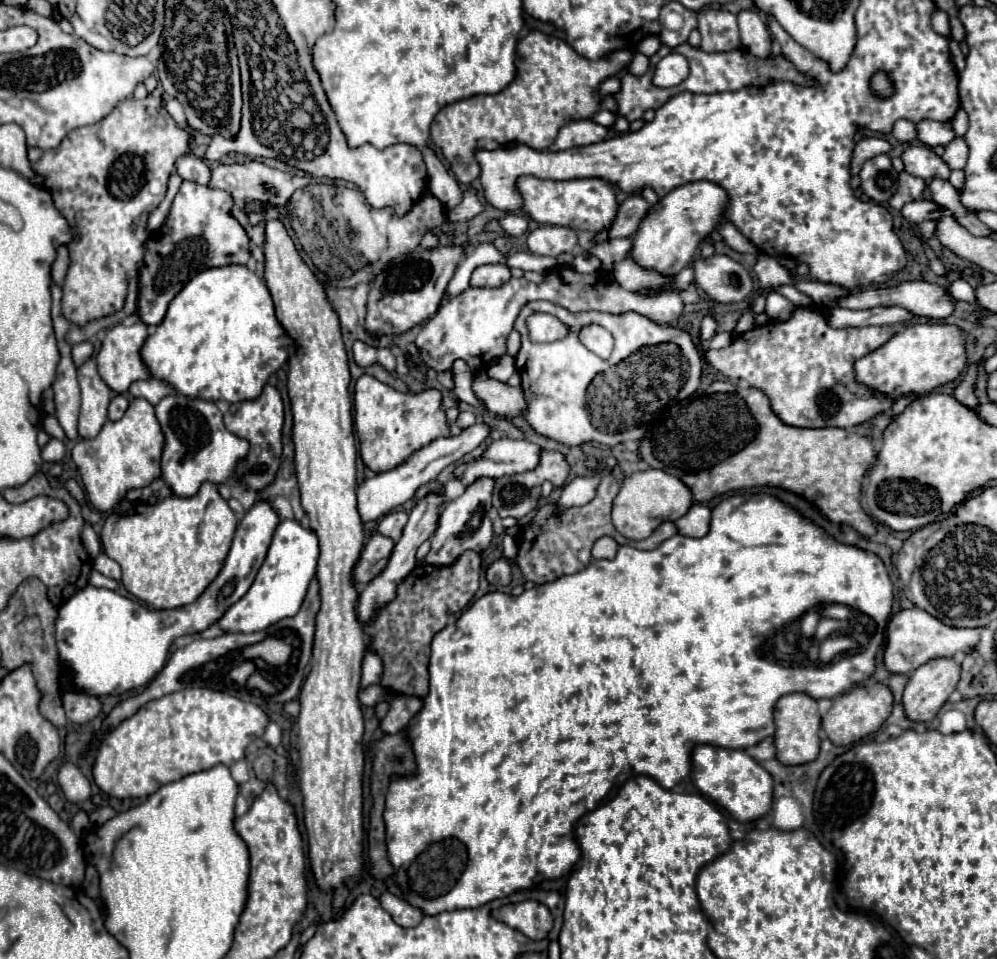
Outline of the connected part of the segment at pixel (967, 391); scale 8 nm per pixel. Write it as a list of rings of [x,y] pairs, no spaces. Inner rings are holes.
[[[973,363],[973,365],[969,365],[969,367],[967,367],[965,381],[960,383],[952,393],[953,397],[957,399],[957,401],[969,408],[973,408],[979,405],[974,388],[975,377],[977,377],[977,363]]]

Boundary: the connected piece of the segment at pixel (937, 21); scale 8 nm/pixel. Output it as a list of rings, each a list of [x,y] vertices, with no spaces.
[[[937,9],[937,15],[933,15],[933,29],[941,31],[941,35],[949,37],[949,17],[945,11]]]

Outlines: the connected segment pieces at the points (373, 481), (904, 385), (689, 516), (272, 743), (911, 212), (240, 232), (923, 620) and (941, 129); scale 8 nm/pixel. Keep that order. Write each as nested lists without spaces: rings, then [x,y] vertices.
[[[475,423],[467,429],[461,431],[461,435],[457,437],[447,437],[447,439],[435,439],[433,443],[429,443],[429,447],[423,447],[421,451],[413,453],[413,459],[405,461],[401,467],[395,467],[393,471],[387,471],[387,473],[381,473],[381,475],[373,475],[371,479],[365,479],[359,487],[357,487],[357,507],[359,507],[359,515],[361,515],[361,521],[363,523],[369,523],[369,521],[377,521],[381,517],[385,517],[387,513],[391,513],[393,509],[397,509],[399,505],[403,505],[405,501],[409,501],[415,491],[429,483],[429,481],[435,481],[437,475],[453,465],[455,461],[459,461],[463,455],[475,451],[491,433],[493,429],[487,425],[487,423]]]
[[[911,323],[895,333],[885,345],[861,357],[855,363],[855,379],[873,393],[883,393],[899,401],[907,393],[931,395],[937,387],[953,383],[965,369],[965,335],[955,325],[923,325]]]
[[[695,503],[683,517],[675,522],[678,533],[683,533],[687,537],[703,537],[709,530],[709,515],[711,511],[705,505]]]
[[[269,723],[267,729],[265,729],[265,733],[263,733],[263,741],[265,741],[271,749],[275,749],[275,747],[281,743],[281,737],[283,737],[281,727],[279,727],[277,723]]]
[[[911,201],[907,205],[903,205],[901,209],[901,215],[911,223],[911,225],[917,225],[921,221],[927,221],[927,219],[933,219],[933,211],[945,211],[947,215],[951,215],[951,211],[947,211],[945,207],[933,203],[933,201]]]
[[[183,181],[165,223],[149,235],[143,263],[139,267],[137,315],[143,323],[157,327],[173,297],[193,279],[195,273],[211,267],[245,265],[249,259],[249,237],[245,229],[229,215],[233,199],[221,189]]]
[[[917,607],[901,609],[887,623],[887,645],[883,653],[883,665],[889,673],[913,673],[917,667],[935,657],[953,657],[957,651],[969,651],[979,643],[981,629],[955,629],[933,619],[927,611]]]
[[[919,121],[917,123],[917,139],[927,147],[949,145],[955,139],[951,123],[937,123],[937,121]]]

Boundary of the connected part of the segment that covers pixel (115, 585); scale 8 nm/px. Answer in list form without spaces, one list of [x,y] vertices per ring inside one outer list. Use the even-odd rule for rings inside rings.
[[[95,569],[91,571],[89,584],[99,588],[106,588],[112,591],[117,591],[119,588],[119,582],[100,574]]]

